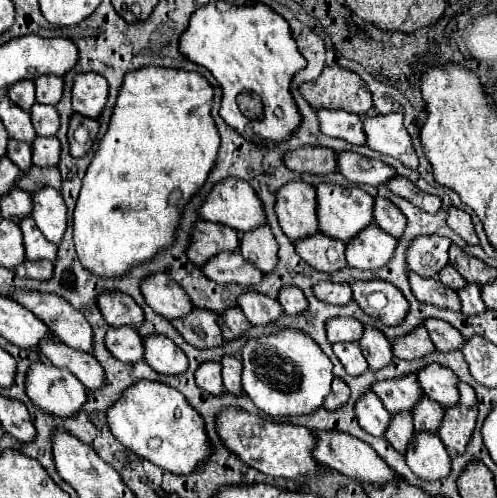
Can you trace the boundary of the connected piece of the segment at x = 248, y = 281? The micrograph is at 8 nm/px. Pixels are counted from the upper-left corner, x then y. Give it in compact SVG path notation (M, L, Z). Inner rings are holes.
M237 251L217 253L217 257L211 257L209 263L201 265L201 271L215 283L239 283L243 287L251 287L263 277L263 273L245 261Z

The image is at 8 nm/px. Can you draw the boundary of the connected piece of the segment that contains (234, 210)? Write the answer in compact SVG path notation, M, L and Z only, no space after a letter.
M227 177L213 185L197 213L203 221L227 225L239 233L267 223L257 193L253 193L253 187L247 181L237 177Z

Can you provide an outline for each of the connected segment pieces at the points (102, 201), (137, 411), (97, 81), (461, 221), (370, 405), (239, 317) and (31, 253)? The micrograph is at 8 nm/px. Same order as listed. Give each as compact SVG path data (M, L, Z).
M149 65L149 67L141 67L141 69L133 69L133 73L125 75L125 81L119 89L117 101L113 105L113 115L109 121L109 129L103 135L99 149L95 151L95 157L91 159L91 165L83 177L83 187L77 199L77 207L75 207L75 221L73 221L73 231L75 231L75 249L77 255L83 263L83 267L87 267L93 275L99 277L121 277L125 275L131 267L143 263L143 261L151 261L157 251L169 247L173 243L173 233L177 229L179 217L183 207L189 203L189 199L199 191L199 187L205 183L205 177L209 175L209 171L213 169L213 163L217 159L217 151L219 151L219 133L217 127L213 123L213 117L209 115L211 111L211 103L213 103L213 89L211 85L205 81L205 77L201 77L199 73L177 73L181 69L167 69L167 67L157 67L157 65Z
M141 381L125 389L107 409L107 423L111 433L127 449L177 475L187 475L197 469L211 451L201 415L177 389L159 381Z
M79 73L73 81L71 103L73 111L97 119L107 103L107 81L99 73Z
M449 207L447 211L447 225L467 243L467 245L477 245L479 239L475 235L475 229L473 229L473 223L471 223L471 217L457 209L457 207Z
M369 389L369 393L363 393L357 401L355 401L355 413L357 413L357 421L359 425L375 435L381 437L385 435L385 429L389 425L391 413L381 405L381 399Z
M233 307L233 309L227 309L225 313L221 313L219 315L219 325L221 325L223 337L227 341L231 341L235 337L241 337L251 327L249 321L245 321L245 315L241 313L239 307Z
M31 217L21 219L19 223L21 231L23 231L23 245L25 245L25 257L29 261L39 261L39 259L47 259L53 261L57 255L57 245L53 245L51 241L45 241L45 235L37 229L35 221Z

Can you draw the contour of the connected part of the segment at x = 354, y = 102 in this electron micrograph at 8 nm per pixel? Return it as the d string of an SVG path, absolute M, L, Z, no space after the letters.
M339 65L325 67L315 81L299 85L299 91L315 109L343 109L365 115L373 107L371 93L361 77Z

